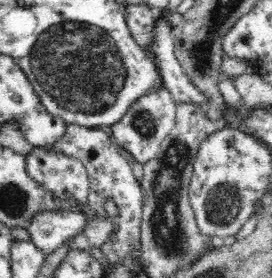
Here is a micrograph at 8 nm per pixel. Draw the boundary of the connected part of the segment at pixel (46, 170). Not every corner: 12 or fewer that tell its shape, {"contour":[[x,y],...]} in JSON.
{"contour":[[55,145],[26,155],[27,173],[56,197],[87,206],[88,173]]}

